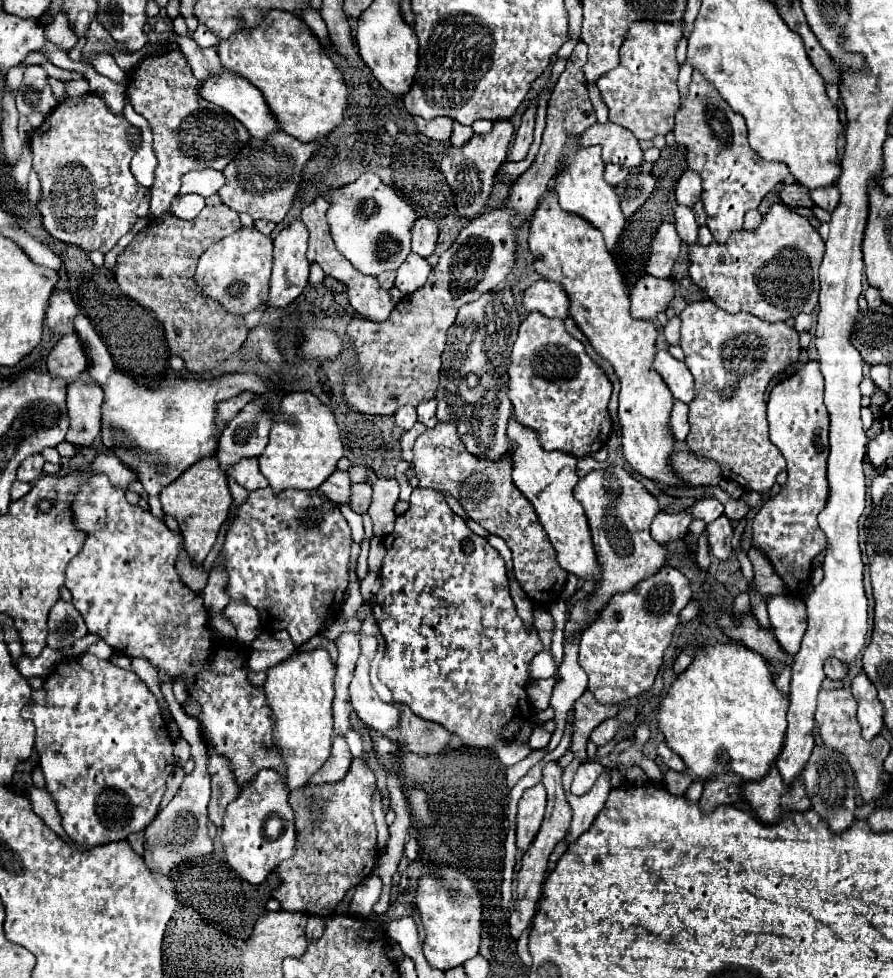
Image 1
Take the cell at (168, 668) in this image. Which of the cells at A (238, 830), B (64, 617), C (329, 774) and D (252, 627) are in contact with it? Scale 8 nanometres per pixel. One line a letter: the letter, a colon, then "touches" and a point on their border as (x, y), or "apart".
A: touches (259, 772)
B: touches (80, 615)
C: apart
D: touches (240, 644)

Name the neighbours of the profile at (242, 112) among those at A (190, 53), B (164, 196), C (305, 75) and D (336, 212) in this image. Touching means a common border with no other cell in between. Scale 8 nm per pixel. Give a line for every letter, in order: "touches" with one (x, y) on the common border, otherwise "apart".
A: touches (211, 74)
B: touches (223, 109)
C: touches (258, 91)
D: apart

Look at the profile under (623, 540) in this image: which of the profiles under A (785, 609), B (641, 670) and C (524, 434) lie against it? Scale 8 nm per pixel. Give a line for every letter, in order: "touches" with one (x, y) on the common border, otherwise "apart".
A: apart
B: touches (635, 585)
C: touches (590, 530)

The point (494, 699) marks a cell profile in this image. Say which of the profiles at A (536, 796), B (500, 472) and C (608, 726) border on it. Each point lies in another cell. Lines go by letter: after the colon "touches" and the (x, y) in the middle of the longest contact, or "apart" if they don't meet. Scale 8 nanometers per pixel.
A: apart
B: touches (429, 487)
C: apart

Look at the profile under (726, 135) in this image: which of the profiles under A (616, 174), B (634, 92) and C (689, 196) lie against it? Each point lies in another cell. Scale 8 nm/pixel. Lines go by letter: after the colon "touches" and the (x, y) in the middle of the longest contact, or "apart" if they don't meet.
A: apart
B: touches (675, 113)
C: touches (701, 180)

